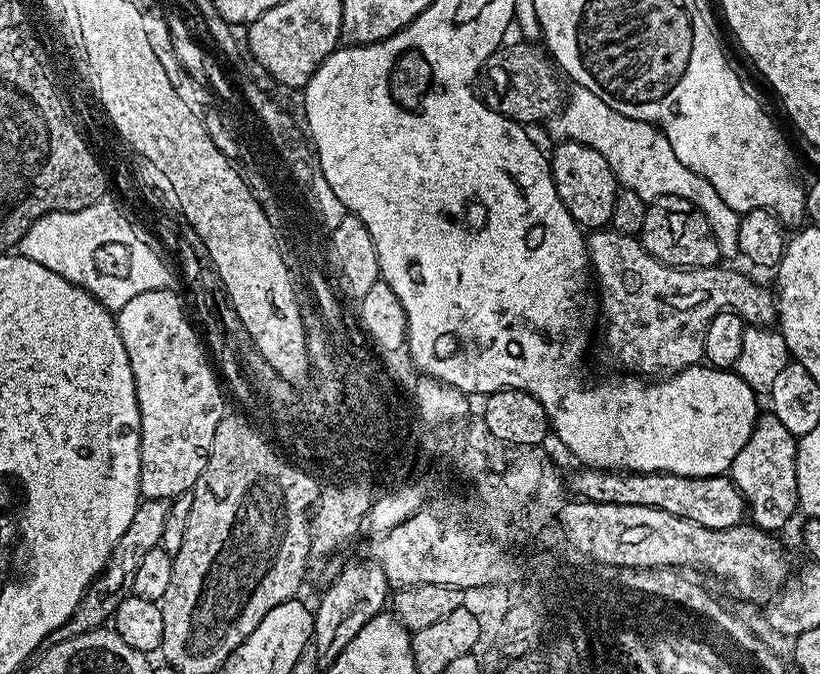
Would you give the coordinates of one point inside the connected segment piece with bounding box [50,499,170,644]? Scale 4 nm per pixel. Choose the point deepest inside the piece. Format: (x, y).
(101, 600)

